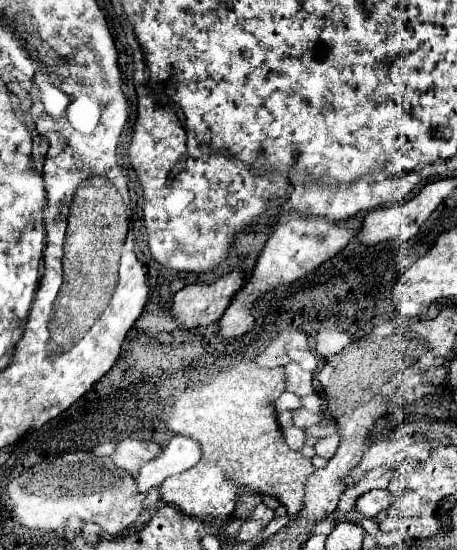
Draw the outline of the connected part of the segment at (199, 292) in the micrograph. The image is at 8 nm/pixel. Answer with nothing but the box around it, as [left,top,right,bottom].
[172,270,244,328]

